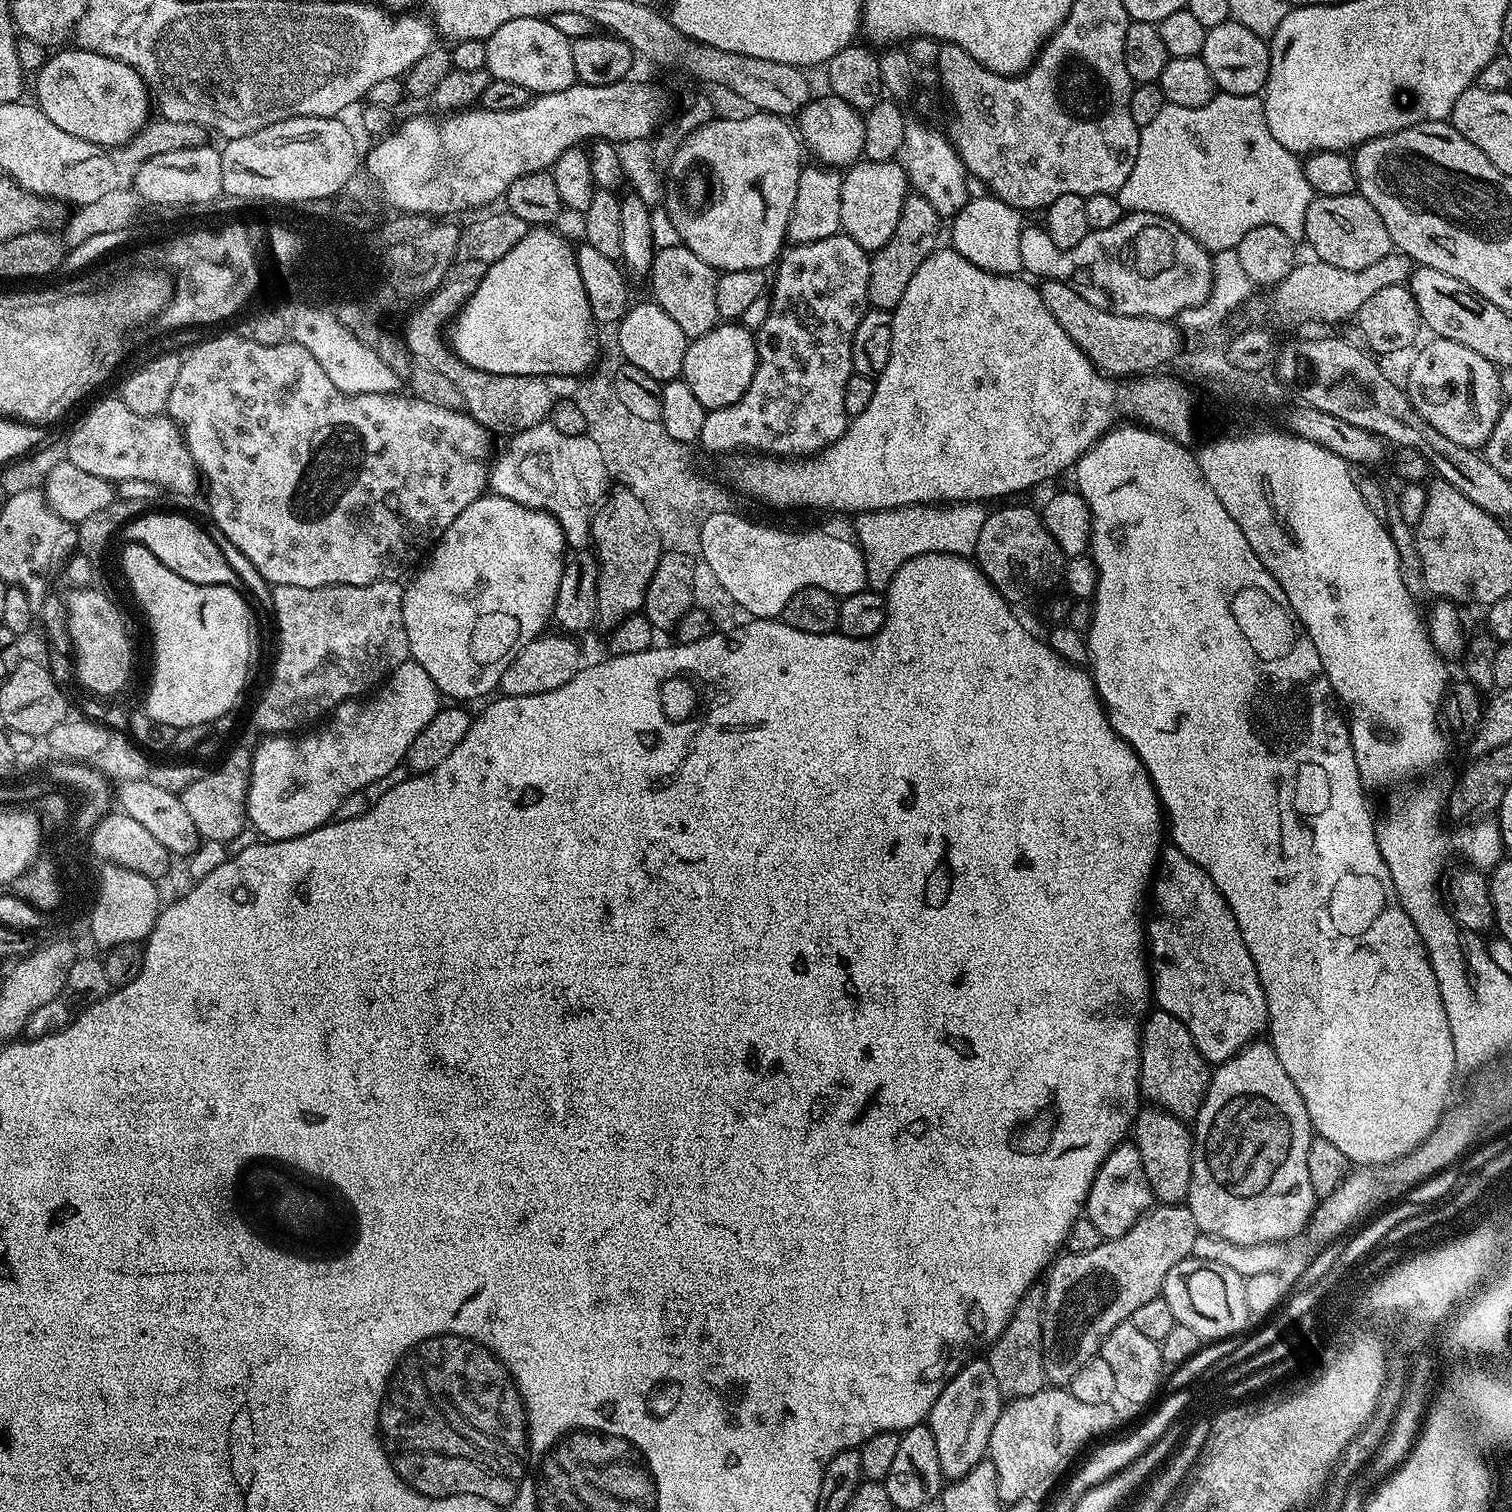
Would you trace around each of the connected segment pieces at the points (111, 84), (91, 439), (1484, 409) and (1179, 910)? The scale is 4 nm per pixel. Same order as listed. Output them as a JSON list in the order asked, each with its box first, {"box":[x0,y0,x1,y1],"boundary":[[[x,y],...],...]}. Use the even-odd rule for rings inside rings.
[{"box":[35,47,150,148],"boundary":[[[69,47],[69,52],[56,50],[49,55],[42,70],[35,73],[35,103],[66,134],[86,142],[116,148],[132,139],[149,123],[150,89],[130,65],[110,58],[103,52],[86,52]]]},{"box":[66,400,198,496],"boundary":[[[100,400],[76,425],[68,436],[66,459],[111,482],[128,479],[142,479],[156,482],[169,493],[192,496],[198,484],[198,469],[192,463],[192,455],[184,441],[179,424],[167,415],[139,416],[126,406],[123,400]]]},{"box":[1406,338,1502,450],"boundary":[[[1439,338],[1429,339],[1429,344],[1419,349],[1411,367],[1410,380],[1406,391],[1408,399],[1441,434],[1446,434],[1450,442],[1458,442],[1458,446],[1466,446],[1477,450],[1483,449],[1490,438],[1490,430],[1494,430],[1494,422],[1498,422],[1502,401],[1500,401],[1500,376],[1497,365],[1491,364],[1482,354],[1470,350],[1470,346],[1462,346],[1458,342],[1450,342]]]},{"box":[1146,846,1268,1065],"boundary":[[[1175,846],[1161,851],[1158,875],[1150,884],[1150,896],[1156,901],[1153,904],[1151,901],[1150,915],[1146,920],[1146,944],[1150,949],[1150,992],[1155,1007],[1174,1014],[1174,1018],[1190,1030],[1194,1046],[1209,1065],[1223,1064],[1257,1039],[1268,1026],[1268,1007],[1254,958],[1250,958],[1250,950],[1246,950],[1232,908],[1218,886],[1214,886],[1210,874]]]}]

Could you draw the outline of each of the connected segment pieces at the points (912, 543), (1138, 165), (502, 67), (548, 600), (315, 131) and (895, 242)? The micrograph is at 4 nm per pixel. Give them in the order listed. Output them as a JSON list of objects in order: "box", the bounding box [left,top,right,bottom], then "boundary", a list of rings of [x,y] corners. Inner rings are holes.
[{"box":[854,502,988,589],"boundary":[[[952,502],[947,506],[912,504],[909,508],[887,508],[881,512],[862,512],[855,517],[856,534],[854,540],[864,552],[868,583],[873,589],[887,589],[896,571],[910,558],[918,558],[931,552],[948,552],[952,556],[971,557],[978,546],[978,534],[982,534],[982,522],[986,522],[988,512],[980,502]]]},{"box":[1122,92,1314,254],"boundary":[[[1220,92],[1213,95],[1211,102],[1206,106],[1198,106],[1195,110],[1190,106],[1174,106],[1165,102],[1162,111],[1145,128],[1140,129],[1138,158],[1134,158],[1134,170],[1130,170],[1130,178],[1126,178],[1122,189],[1124,211],[1125,213],[1158,214],[1162,218],[1182,226],[1182,230],[1186,230],[1186,234],[1195,238],[1209,254],[1237,248],[1242,242],[1242,238],[1246,238],[1246,234],[1250,234],[1250,230],[1258,226],[1278,226],[1286,234],[1286,238],[1290,238],[1293,242],[1300,242],[1304,240],[1304,231],[1306,230],[1306,210],[1314,195],[1310,182],[1306,182],[1301,162],[1301,157],[1297,153],[1283,148],[1278,142],[1278,138],[1274,138],[1274,134],[1270,134],[1270,126],[1266,126],[1264,101],[1259,95],[1239,96],[1229,92]]]},{"box":[486,16,577,94],"boundary":[[[538,16],[514,18],[514,22],[506,22],[506,26],[498,26],[498,30],[494,30],[494,34],[486,41],[486,69],[491,79],[526,86],[529,94],[566,90],[572,84],[577,83],[572,41],[566,34],[562,34],[562,30],[554,30],[551,19]]]},{"box":[402,494,566,702],"boundary":[[[495,494],[479,496],[477,500],[470,502],[470,506],[466,506],[466,510],[462,510],[462,514],[458,514],[458,518],[454,518],[454,522],[450,522],[450,526],[444,531],[443,536],[436,541],[431,549],[430,555],[427,557],[429,560],[425,559],[415,569],[416,577],[410,582],[407,581],[402,602],[402,622],[406,626],[406,638],[411,659],[416,660],[418,666],[422,666],[422,670],[426,670],[426,674],[430,674],[441,697],[448,699],[449,696],[452,699],[449,701],[452,702],[468,702],[464,700],[476,700],[479,696],[489,695],[488,697],[491,697],[493,695],[491,692],[495,693],[499,689],[500,679],[506,666],[510,666],[510,662],[516,657],[517,652],[541,635],[547,629],[544,627],[552,620],[554,602],[558,598],[558,582],[562,582],[562,570],[566,563],[564,550],[566,551],[566,543],[563,530],[555,517],[542,509],[530,509],[519,505],[518,502],[511,501],[510,498]]]},{"box":[219,116,356,202],"boundary":[[[299,116],[227,141],[219,149],[223,195],[293,202],[343,193],[356,172],[356,140],[342,121],[335,116]]]},{"box":[868,192,942,311],"boundary":[[[917,192],[909,193],[903,202],[902,214],[899,215],[898,226],[895,227],[890,242],[869,257],[871,266],[868,300],[871,307],[884,311],[892,311],[896,308],[910,284],[910,279],[914,276],[914,270],[918,270],[918,266],[939,245],[940,224],[942,224],[942,218],[928,199],[924,199]]]}]

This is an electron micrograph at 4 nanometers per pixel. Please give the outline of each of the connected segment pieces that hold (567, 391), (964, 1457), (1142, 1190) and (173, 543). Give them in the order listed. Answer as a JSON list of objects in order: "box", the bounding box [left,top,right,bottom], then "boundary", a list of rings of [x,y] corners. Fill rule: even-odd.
[{"box":[405,304,578,433],"boundary":[[[430,304],[410,330],[410,339],[405,341],[413,359],[453,377],[464,400],[465,411],[491,433],[518,433],[543,423],[558,402],[569,400],[574,395],[578,380],[566,375],[498,375],[478,370],[456,357],[449,343],[440,334],[442,326],[449,321],[444,304]]]},{"box":[927,1358,1004,1480],"boundary":[[[973,1358],[964,1364],[962,1370],[958,1372],[944,1385],[942,1394],[938,1396],[937,1402],[931,1407],[931,1414],[927,1418],[927,1426],[937,1443],[938,1462],[942,1467],[945,1479],[953,1480],[966,1474],[977,1463],[985,1459],[987,1455],[990,1433],[994,1430],[994,1423],[998,1420],[998,1414],[1004,1405],[1004,1397],[998,1390],[998,1382],[991,1370],[987,1359]]]},{"box":[1086,1143,1154,1240],"boundary":[[[1135,1143],[1117,1144],[1102,1162],[1090,1186],[1086,1218],[1094,1222],[1094,1226],[1098,1226],[1103,1239],[1113,1240],[1126,1234],[1126,1230],[1130,1230],[1130,1226],[1134,1226],[1134,1222],[1138,1222],[1138,1218],[1153,1207],[1153,1204],[1154,1197],[1150,1190],[1150,1182],[1146,1182],[1146,1170],[1142,1170],[1142,1158],[1138,1154]]]},{"box":[122,512,240,589],"boundary":[[[152,512],[141,514],[122,529],[125,541],[144,544],[158,562],[170,566],[174,574],[186,578],[195,584],[224,584],[227,588],[239,589],[240,576],[232,569],[224,552],[195,524],[184,516],[175,516],[172,512]]]}]

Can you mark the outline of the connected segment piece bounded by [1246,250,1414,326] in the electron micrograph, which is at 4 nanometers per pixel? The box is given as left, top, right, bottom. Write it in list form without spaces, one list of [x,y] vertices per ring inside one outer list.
[[[1393,250],[1386,254],[1386,258],[1381,258],[1378,262],[1373,262],[1366,266],[1366,270],[1342,270],[1339,266],[1330,266],[1330,262],[1322,262],[1315,258],[1308,258],[1308,261],[1297,263],[1296,267],[1282,278],[1282,282],[1271,285],[1259,296],[1253,295],[1246,305],[1246,313],[1253,325],[1273,326],[1272,324],[1296,324],[1306,320],[1322,320],[1326,324],[1336,324],[1339,320],[1351,321],[1361,306],[1370,299],[1370,294],[1378,294],[1378,290],[1386,290],[1386,286],[1407,285],[1408,277],[1412,274],[1414,262],[1406,253]]]

